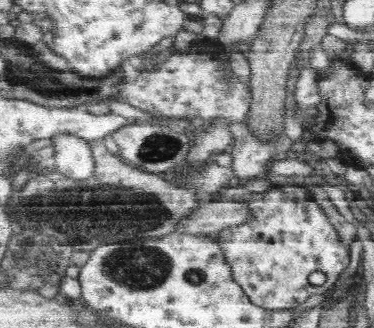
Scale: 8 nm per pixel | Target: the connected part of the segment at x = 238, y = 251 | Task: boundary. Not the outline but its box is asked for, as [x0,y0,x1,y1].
[214,185,350,310]

